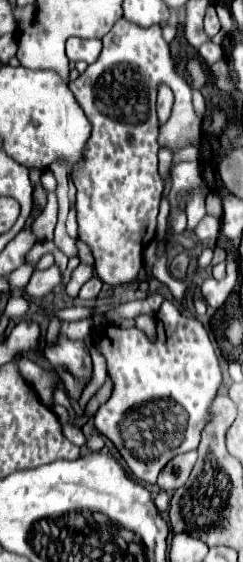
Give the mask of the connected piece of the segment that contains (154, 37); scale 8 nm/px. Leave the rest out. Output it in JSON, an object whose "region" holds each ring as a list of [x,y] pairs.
{"region":[[[126,18],[116,22],[116,26],[102,38],[100,58],[90,64],[84,74],[70,82],[70,90],[92,122],[92,136],[84,150],[84,162],[76,166],[74,176],[78,190],[78,238],[92,250],[96,276],[110,286],[132,282],[138,276],[142,268],[142,250],[156,236],[156,216],[164,190],[164,182],[158,174],[159,122],[154,108],[160,84],[178,84],[178,74],[174,70],[170,50],[162,38],[160,26],[156,24],[142,28],[134,22],[128,22]]]}

